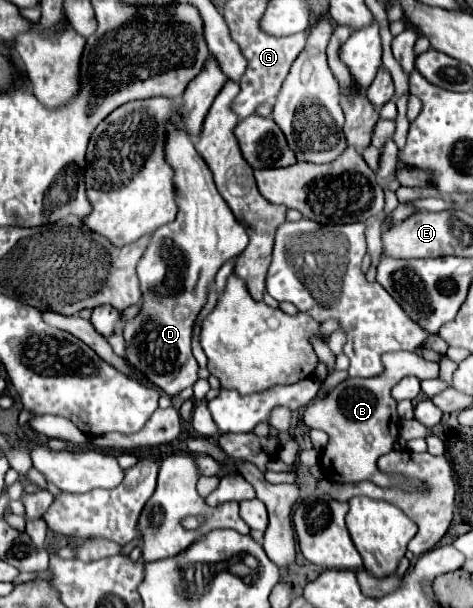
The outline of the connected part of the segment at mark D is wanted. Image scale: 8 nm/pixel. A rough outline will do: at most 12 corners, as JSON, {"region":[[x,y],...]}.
{"region":[[179,125],[179,213],[137,263],[125,361],[171,397],[197,381],[193,323],[249,243]]}

